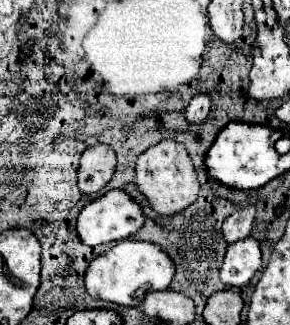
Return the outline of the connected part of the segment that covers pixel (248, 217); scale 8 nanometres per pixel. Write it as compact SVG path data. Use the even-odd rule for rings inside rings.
M245 207L241 211L235 211L229 215L223 223L223 237L227 243L235 243L239 239L249 237L253 229L253 219L255 219L255 207Z

